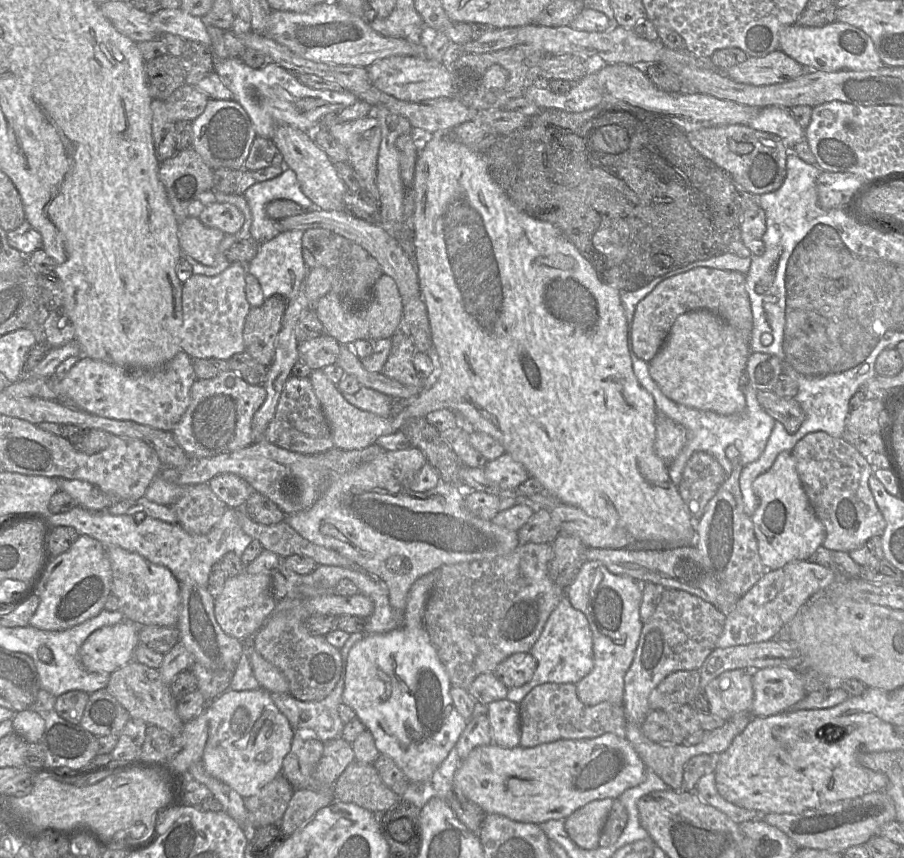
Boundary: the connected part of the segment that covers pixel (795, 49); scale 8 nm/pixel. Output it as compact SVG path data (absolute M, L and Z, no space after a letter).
M833 21L821 27L792 24L779 32L779 49L808 70L874 70L883 65L872 39L863 30L844 22Z

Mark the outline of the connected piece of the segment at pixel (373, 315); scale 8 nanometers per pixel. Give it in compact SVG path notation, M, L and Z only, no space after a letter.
M382 274L372 289L370 302L361 309L349 307L333 291L323 296L313 307L324 326L326 334L335 338L341 345L352 345L355 341L390 338L399 328L403 318L403 305L398 286L394 279Z

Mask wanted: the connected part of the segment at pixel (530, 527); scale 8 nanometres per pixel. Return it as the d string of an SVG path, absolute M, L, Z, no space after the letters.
M539 509L517 531L520 543L552 543L560 530L551 517L550 510Z

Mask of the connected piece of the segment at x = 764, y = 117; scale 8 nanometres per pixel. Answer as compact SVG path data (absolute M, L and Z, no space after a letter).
M779 106L761 108L748 126L778 135L789 148L806 140L805 129L795 121L790 109Z

